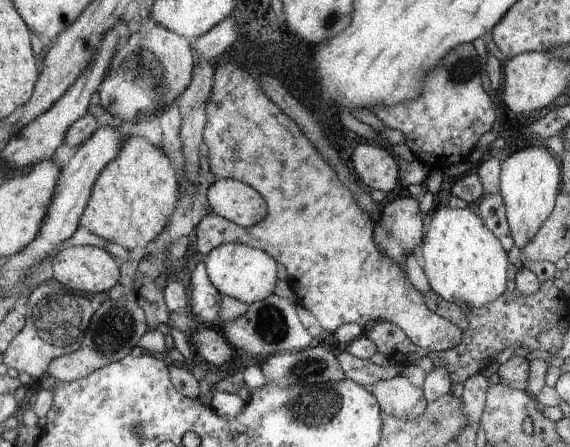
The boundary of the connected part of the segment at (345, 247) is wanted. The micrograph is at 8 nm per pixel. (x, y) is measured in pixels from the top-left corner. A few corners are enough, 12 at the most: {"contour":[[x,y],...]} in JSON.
{"contour":[[235,62],[214,70],[211,173],[267,203],[210,213],[195,248],[263,250],[324,331],[377,321],[443,353],[373,220]]}

